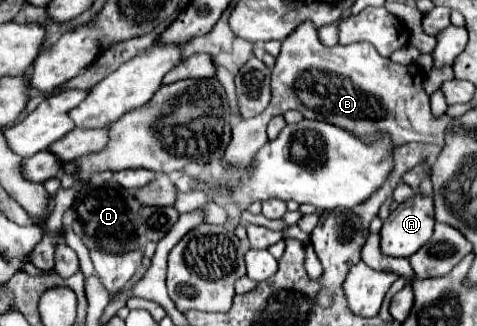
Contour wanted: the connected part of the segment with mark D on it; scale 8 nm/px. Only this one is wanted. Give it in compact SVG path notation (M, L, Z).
M90 182L86 184L76 198L74 204L74 232L82 238L88 250L104 250L110 254L126 254L134 250L142 250L148 242L158 242L166 236L166 232L176 224L178 212L172 208L144 208L138 210L140 204L132 198L130 192L116 186L110 188L110 182Z

